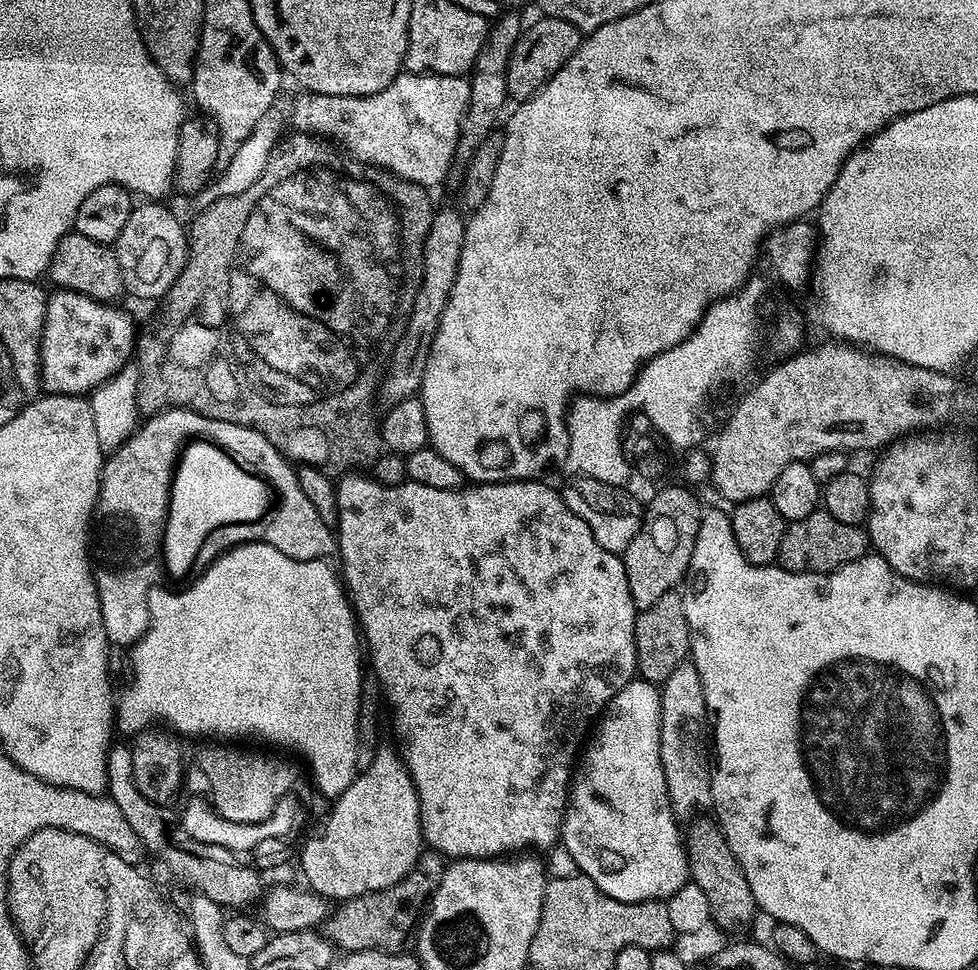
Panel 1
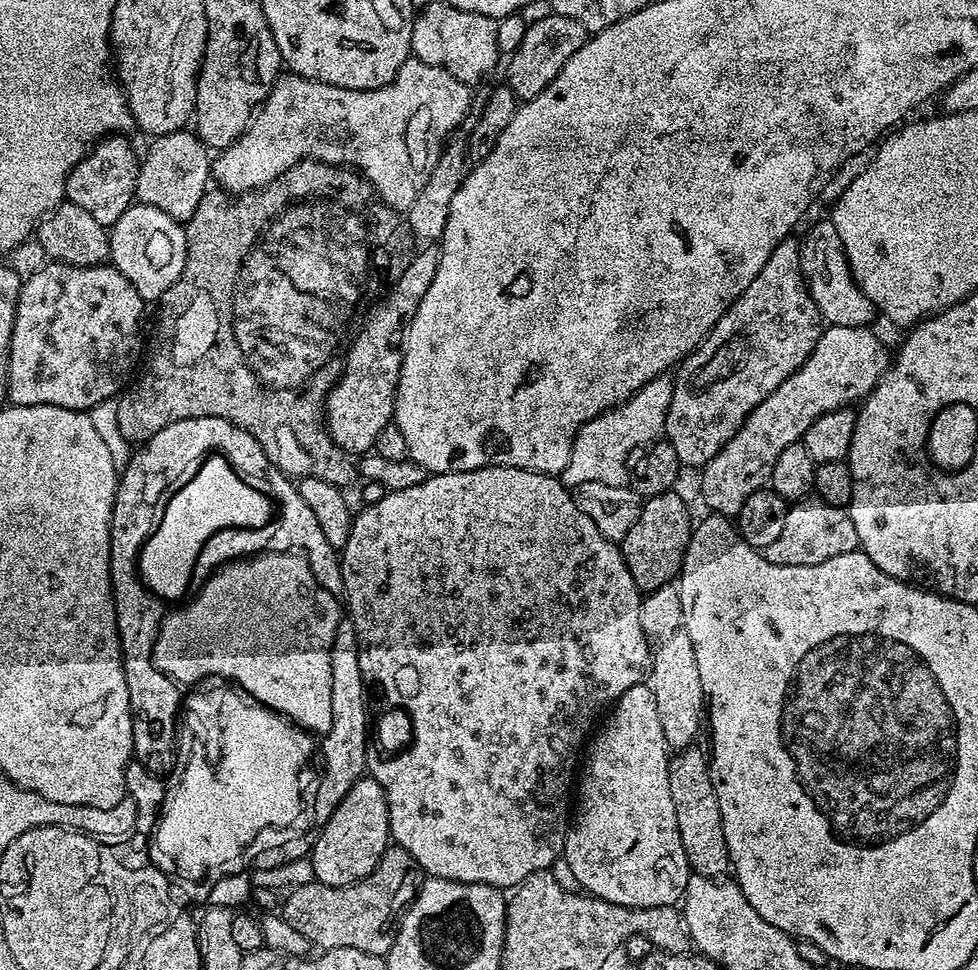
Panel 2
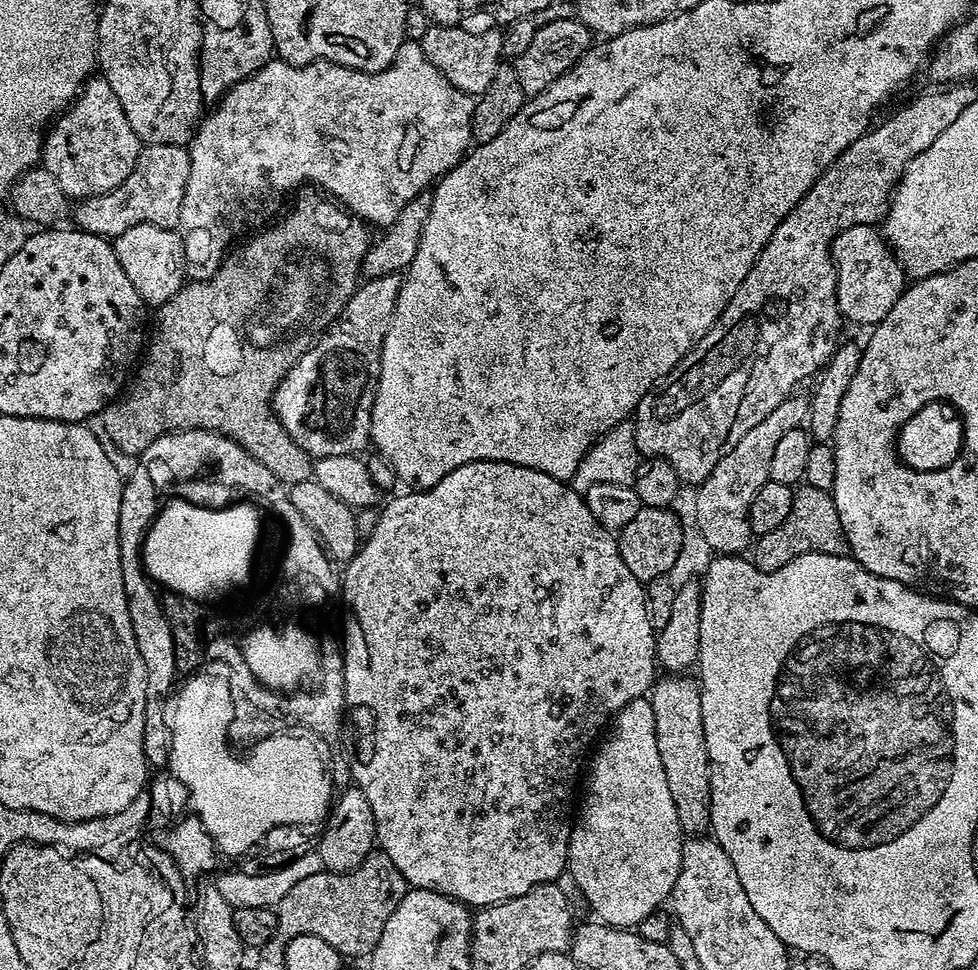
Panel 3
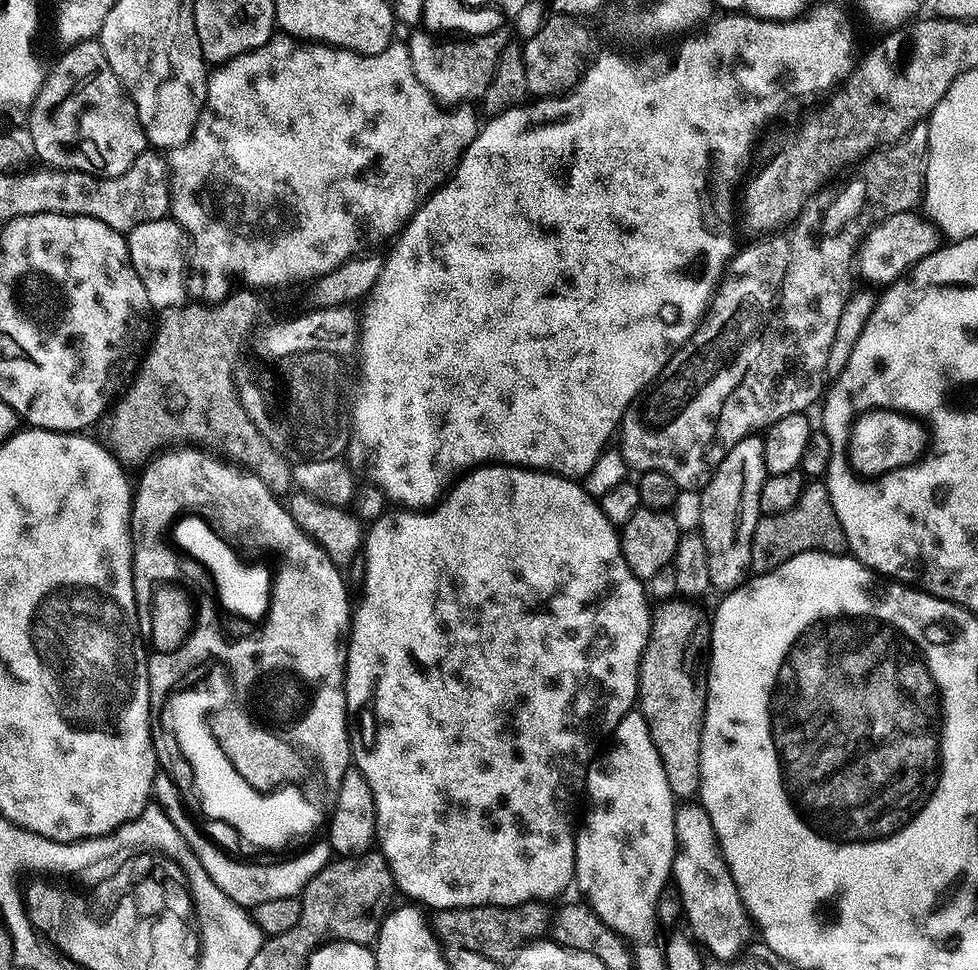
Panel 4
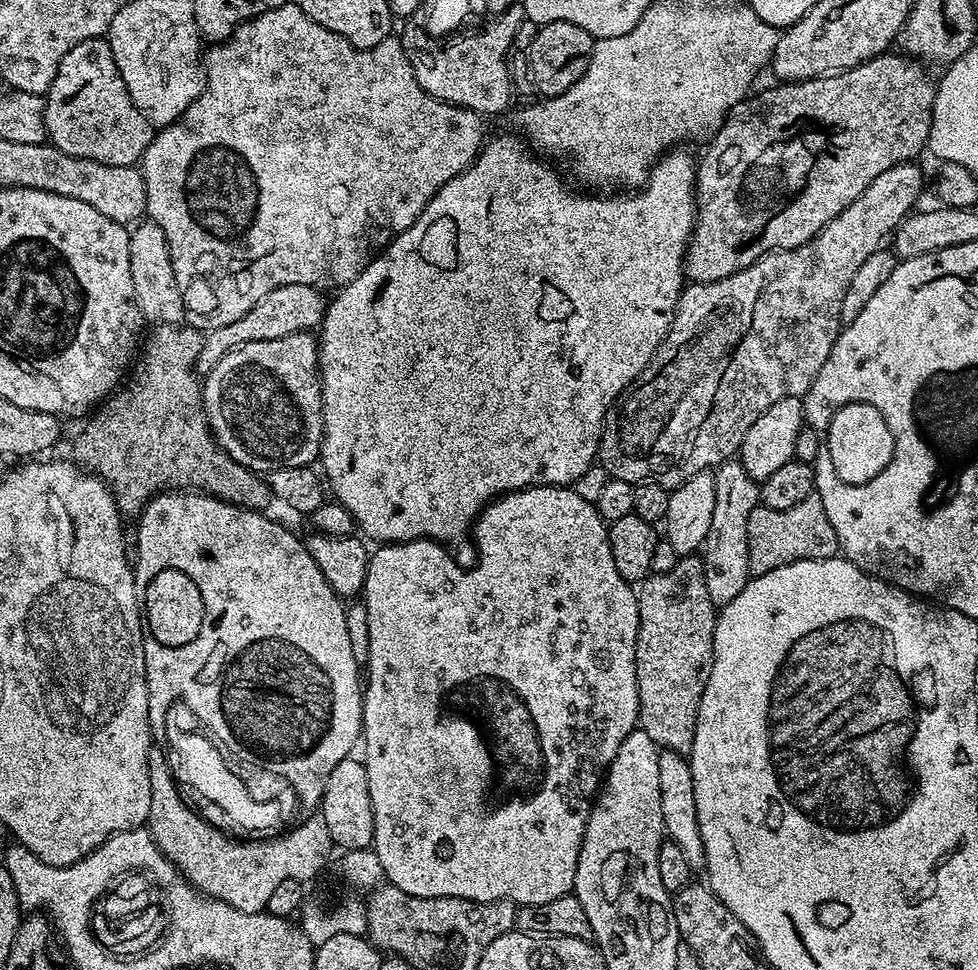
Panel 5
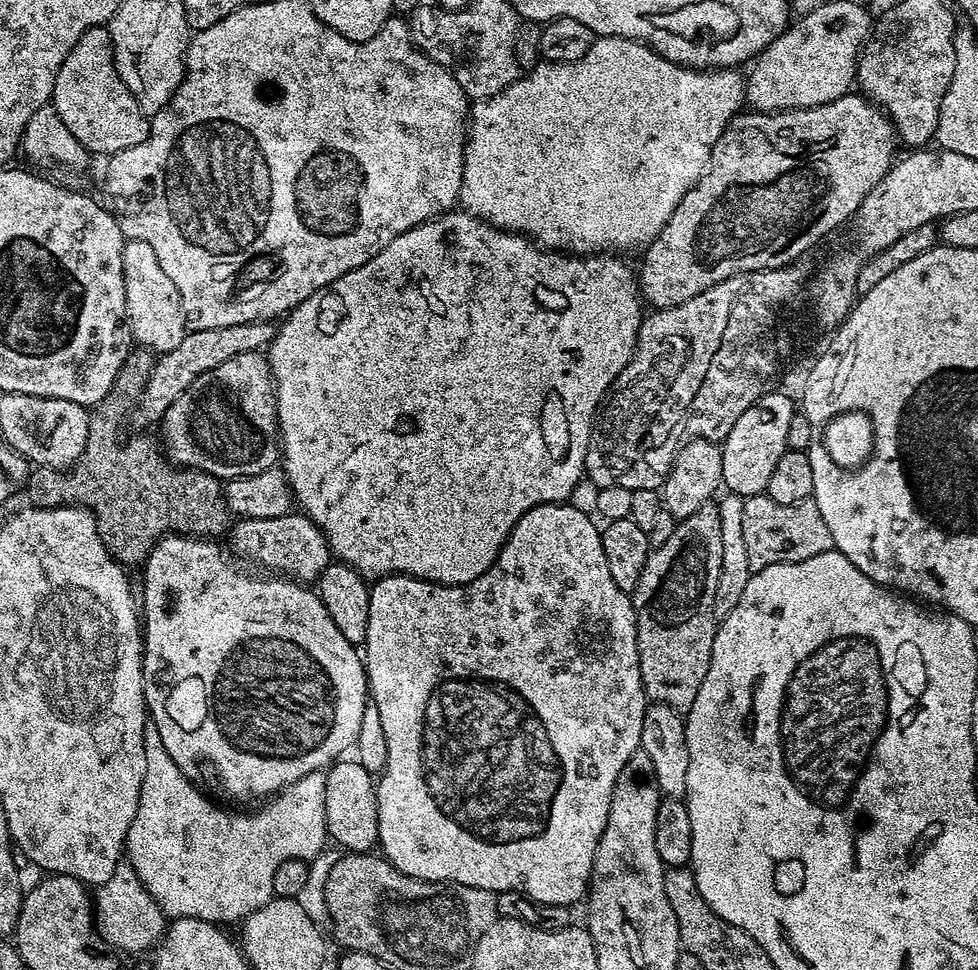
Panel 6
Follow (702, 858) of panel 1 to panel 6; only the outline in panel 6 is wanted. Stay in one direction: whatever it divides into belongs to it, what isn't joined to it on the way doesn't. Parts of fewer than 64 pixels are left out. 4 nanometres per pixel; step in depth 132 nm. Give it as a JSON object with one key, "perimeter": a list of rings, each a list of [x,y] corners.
{"perimeter":[[[712,502],[679,521],[674,534],[649,551],[642,578],[630,593],[636,611],[640,673],[649,701],[686,710],[698,698],[698,686],[710,670],[718,627],[718,617],[712,612],[718,570],[722,570],[722,522],[720,509]]]}

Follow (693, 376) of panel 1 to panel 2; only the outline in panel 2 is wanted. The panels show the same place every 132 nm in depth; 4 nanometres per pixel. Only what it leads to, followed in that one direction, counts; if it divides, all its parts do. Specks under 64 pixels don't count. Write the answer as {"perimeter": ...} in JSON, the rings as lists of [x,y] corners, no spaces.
{"perimeter":[[[668,374],[654,378],[626,403],[603,412],[580,427],[570,450],[570,462],[566,462],[562,473],[569,489],[575,490],[582,482],[606,482],[606,486],[625,486],[629,483],[630,461],[634,453],[664,436],[672,381],[673,377]]]}

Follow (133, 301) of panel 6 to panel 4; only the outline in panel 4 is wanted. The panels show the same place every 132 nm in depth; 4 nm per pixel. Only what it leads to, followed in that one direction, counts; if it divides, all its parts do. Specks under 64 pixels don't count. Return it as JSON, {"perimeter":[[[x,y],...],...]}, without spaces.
{"perimeter":[[[171,218],[142,222],[142,226],[134,226],[134,230],[126,233],[130,262],[142,278],[142,286],[146,286],[146,298],[150,298],[153,309],[181,307],[189,299],[188,288],[184,285],[184,271],[190,264],[190,256],[184,253],[186,233],[178,221]]]}

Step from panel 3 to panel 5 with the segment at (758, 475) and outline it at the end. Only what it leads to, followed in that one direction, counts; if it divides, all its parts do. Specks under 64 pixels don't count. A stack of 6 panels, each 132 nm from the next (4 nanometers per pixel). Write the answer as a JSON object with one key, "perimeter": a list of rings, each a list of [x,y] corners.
{"perimeter":[[[736,458],[725,460],[715,469],[714,475],[714,518],[710,518],[710,534],[704,540],[702,559],[706,594],[710,594],[710,602],[715,604],[717,609],[721,609],[734,602],[738,594],[742,594],[750,579],[750,550],[746,538],[746,522],[750,522],[750,514],[760,504],[760,490],[758,481],[746,474],[746,470]]]}

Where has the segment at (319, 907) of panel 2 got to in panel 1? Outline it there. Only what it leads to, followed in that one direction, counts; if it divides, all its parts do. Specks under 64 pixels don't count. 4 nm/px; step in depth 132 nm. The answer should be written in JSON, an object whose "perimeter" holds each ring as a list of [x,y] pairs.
{"perimeter":[[[425,851],[418,861],[418,866],[394,886],[343,901],[337,907],[340,909],[337,912],[335,909],[326,921],[327,927],[332,927],[332,932],[330,931],[332,943],[345,953],[375,948],[380,952],[403,949],[405,947],[403,944],[407,940],[409,943],[410,937],[417,931],[432,895],[438,890],[445,863],[445,857],[439,852]]]}

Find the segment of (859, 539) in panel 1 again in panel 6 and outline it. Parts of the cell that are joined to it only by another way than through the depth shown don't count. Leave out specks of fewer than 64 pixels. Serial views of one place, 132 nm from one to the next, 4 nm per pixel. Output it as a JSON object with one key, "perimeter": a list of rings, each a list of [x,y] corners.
{"perimeter":[[[766,494],[747,497],[742,510],[742,538],[746,538],[746,554],[750,554],[753,572],[775,564],[802,562],[833,551],[830,530],[813,499],[782,506],[782,502],[774,502],[774,498]]]}

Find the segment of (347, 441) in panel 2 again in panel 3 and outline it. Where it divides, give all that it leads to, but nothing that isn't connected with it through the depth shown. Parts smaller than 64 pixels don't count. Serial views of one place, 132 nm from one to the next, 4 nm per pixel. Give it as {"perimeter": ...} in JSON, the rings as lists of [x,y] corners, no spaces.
{"perimeter":[[[399,275],[394,276],[374,276],[365,279],[363,283],[357,287],[356,293],[348,299],[348,304],[344,308],[344,311],[340,314],[340,319],[335,321],[327,329],[326,334],[316,345],[309,347],[305,350],[296,365],[294,365],[289,372],[282,377],[279,381],[280,385],[275,385],[272,393],[272,408],[276,411],[276,416],[282,422],[282,426],[286,430],[286,434],[290,434],[290,438],[294,438],[294,442],[298,442],[298,446],[302,446],[302,450],[306,450],[308,455],[313,458],[319,458],[321,456],[337,456],[338,454],[346,454],[347,456],[353,454],[363,453],[364,447],[369,447],[372,439],[372,403],[376,397],[376,379],[380,373],[380,355],[382,354],[382,342],[386,338],[386,330],[392,324],[392,315],[396,309],[396,299],[400,293],[400,286],[402,280]]]}

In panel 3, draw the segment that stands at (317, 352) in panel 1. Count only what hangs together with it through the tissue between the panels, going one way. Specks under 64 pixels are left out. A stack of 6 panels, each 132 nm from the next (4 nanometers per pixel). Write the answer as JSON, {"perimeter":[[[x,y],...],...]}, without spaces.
{"perimeter":[[[308,190],[305,196],[297,195],[295,197],[295,199],[297,198],[296,208],[290,209],[288,213],[285,211],[283,213],[283,216],[285,215],[284,220],[277,219],[275,222],[269,223],[263,230],[249,235],[243,241],[243,244],[245,243],[244,248],[237,247],[209,280],[185,283],[183,288],[179,288],[176,291],[174,298],[170,298],[165,304],[159,305],[157,312],[160,313],[156,316],[156,333],[153,336],[151,333],[150,343],[146,348],[146,355],[139,365],[139,368],[141,367],[140,373],[138,373],[138,368],[127,391],[119,398],[113,400],[102,413],[105,420],[106,437],[109,441],[112,440],[113,445],[111,444],[111,447],[115,451],[139,457],[140,453],[148,449],[150,442],[162,438],[167,432],[185,432],[186,430],[201,428],[207,432],[217,432],[223,436],[229,436],[234,442],[238,442],[238,446],[242,446],[242,450],[246,450],[251,456],[258,458],[258,462],[262,462],[262,466],[266,466],[266,470],[270,470],[270,474],[274,474],[286,486],[297,484],[303,480],[313,479],[313,457],[309,456],[306,450],[302,450],[302,446],[298,446],[298,442],[294,442],[294,438],[290,438],[290,434],[286,434],[282,422],[276,416],[276,411],[272,408],[271,398],[273,389],[271,387],[267,388],[263,384],[264,375],[269,372],[270,375],[276,376],[275,378],[285,376],[296,365],[297,360],[299,360],[301,354],[306,350],[304,335],[311,328],[327,329],[330,322],[340,319],[341,312],[344,311],[344,308],[348,304],[348,299],[356,293],[358,281],[362,276],[364,255],[368,253],[370,247],[370,239],[368,240],[370,228],[365,221],[349,211],[347,207],[341,206],[335,199],[325,198],[323,195],[320,195],[321,197],[315,196],[315,194],[320,195],[312,190]]]}

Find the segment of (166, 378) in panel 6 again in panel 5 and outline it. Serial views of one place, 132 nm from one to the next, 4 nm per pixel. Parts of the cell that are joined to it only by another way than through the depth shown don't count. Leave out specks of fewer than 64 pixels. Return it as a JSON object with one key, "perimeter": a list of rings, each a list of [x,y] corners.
{"perimeter":[[[283,284],[278,290],[270,290],[266,298],[262,298],[238,322],[230,322],[230,326],[211,329],[204,336],[204,345],[196,359],[196,372],[206,374],[230,354],[238,346],[246,342],[270,342],[274,338],[286,338],[290,334],[312,332],[319,329],[324,320],[324,311],[328,308],[325,293],[315,284]]]}

